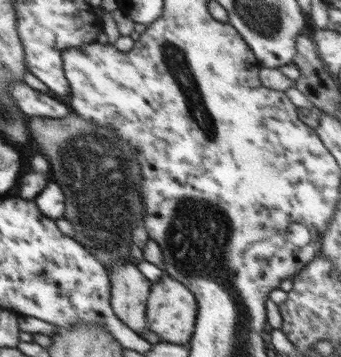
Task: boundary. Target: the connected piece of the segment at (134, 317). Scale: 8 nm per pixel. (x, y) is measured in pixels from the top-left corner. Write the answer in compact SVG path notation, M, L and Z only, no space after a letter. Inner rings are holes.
M112 263L108 272L111 281L111 305L115 315L137 335L147 331L146 305L152 282L143 277L134 263Z

